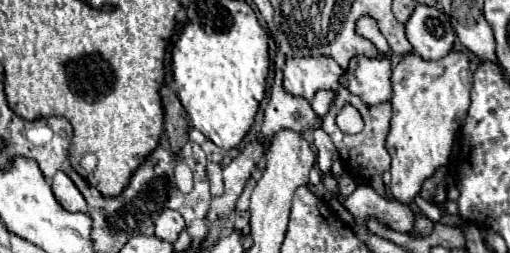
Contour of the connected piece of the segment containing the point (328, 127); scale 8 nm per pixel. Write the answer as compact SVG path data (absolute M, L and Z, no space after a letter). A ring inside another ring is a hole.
M334 66L334 68L336 68L336 70L332 72L332 74L334 74L334 76L332 76L332 90L334 90L338 96L336 96L336 100L334 100L334 104L332 104L332 108L330 108L330 112L328 112L328 114L324 116L324 120L322 120L322 130L332 138L334 146L336 146L338 152L340 152L342 162L346 162L346 166L348 166L350 170L354 170L354 172L358 172L358 174L364 174L364 176L370 180L370 186L372 186L378 194L384 196L386 192L384 192L382 172L388 170L388 162L390 162L390 154L388 154L388 150L386 150L386 146L384 146L384 140L386 140L386 136L388 136L388 124L390 124L392 106L390 106L390 102L382 102L382 104L378 104L378 106L366 106L360 98L352 96L346 88L342 88L342 86L338 84L338 76L342 74L342 70L340 70L338 66ZM344 104L352 104L354 108L358 108L358 112L360 112L360 116L362 116L362 120L364 120L364 130L362 130L360 134L348 136L348 134L340 132L340 128L336 126L336 116L338 116L338 112L340 112L340 106L344 106Z

